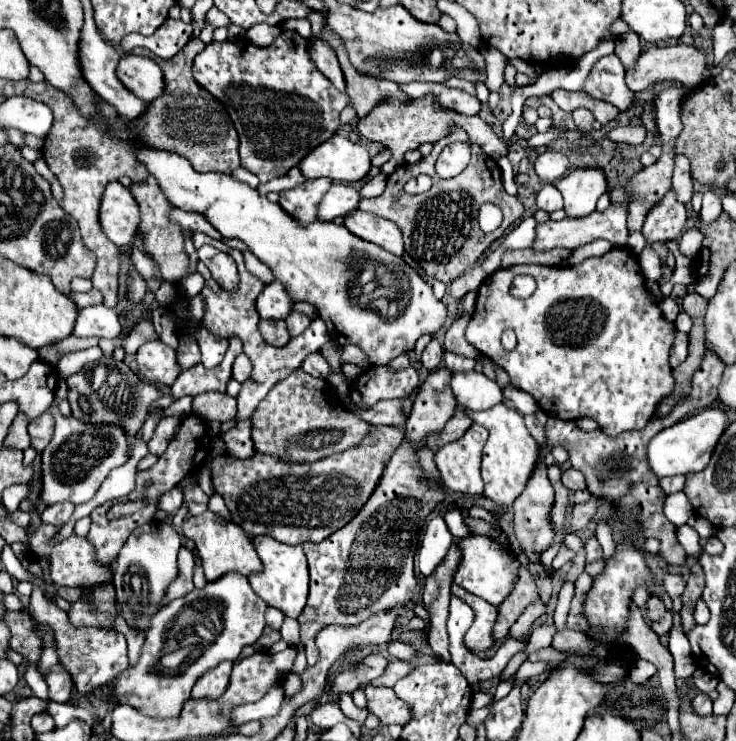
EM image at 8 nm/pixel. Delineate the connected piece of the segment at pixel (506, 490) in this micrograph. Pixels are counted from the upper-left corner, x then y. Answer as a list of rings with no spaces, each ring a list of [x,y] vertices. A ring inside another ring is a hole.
[[[503,402],[495,404],[489,410],[483,410],[483,412],[465,410],[465,414],[475,424],[489,430],[489,438],[483,448],[483,462],[481,462],[481,476],[485,480],[483,494],[499,506],[511,506],[511,502],[523,492],[523,486],[527,484],[527,480],[535,468],[539,446],[533,440],[533,436],[529,434],[529,430],[525,428],[523,416],[517,410],[505,406]]]

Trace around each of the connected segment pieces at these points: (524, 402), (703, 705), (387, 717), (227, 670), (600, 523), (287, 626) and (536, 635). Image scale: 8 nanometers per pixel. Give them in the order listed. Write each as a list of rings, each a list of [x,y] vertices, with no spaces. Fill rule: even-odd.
[[[507,384],[507,386],[503,388],[503,396],[505,396],[505,400],[513,402],[513,406],[515,406],[521,414],[537,414],[537,412],[541,410],[539,404],[537,404],[537,400],[535,400],[531,394],[527,394],[525,390],[521,390],[521,388],[513,386],[513,384]]]
[[[697,694],[695,698],[693,698],[693,702],[691,702],[691,706],[693,706],[693,712],[695,714],[699,714],[699,716],[709,716],[711,714],[711,698],[707,696],[707,694]]]
[[[365,686],[367,696],[367,708],[371,714],[375,714],[383,724],[405,724],[409,722],[409,706],[395,696],[391,688],[377,688],[377,686]]]
[[[223,660],[215,668],[207,670],[199,678],[199,682],[195,682],[191,696],[193,698],[217,698],[227,686],[227,678],[231,674],[231,666],[233,666],[231,660]]]
[[[597,520],[597,528],[595,528],[595,536],[599,540],[599,544],[603,546],[603,558],[609,558],[615,550],[615,542],[613,542],[613,530],[609,520]]]
[[[287,618],[283,620],[283,626],[281,626],[281,638],[289,644],[289,646],[295,646],[295,648],[301,648],[301,642],[299,642],[299,624],[295,618]]]
[[[537,626],[531,634],[529,634],[529,644],[525,644],[523,652],[525,654],[531,654],[535,650],[541,650],[541,648],[547,648],[551,646],[551,640],[553,640],[553,634],[555,634],[555,626]]]

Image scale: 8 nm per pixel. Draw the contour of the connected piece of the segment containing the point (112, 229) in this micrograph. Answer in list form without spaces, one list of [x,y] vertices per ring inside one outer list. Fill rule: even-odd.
[[[109,182],[99,206],[99,222],[105,236],[117,246],[125,246],[133,240],[139,224],[139,208],[131,192],[119,184]]]

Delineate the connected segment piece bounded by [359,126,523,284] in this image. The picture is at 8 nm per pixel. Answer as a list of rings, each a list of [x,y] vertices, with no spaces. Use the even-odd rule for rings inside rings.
[[[451,126],[447,136],[433,144],[433,150],[431,150],[429,156],[425,156],[417,164],[401,164],[391,176],[387,176],[387,188],[385,188],[385,192],[381,196],[363,198],[359,202],[361,210],[373,212],[377,216],[393,220],[399,226],[399,230],[403,232],[405,252],[415,262],[419,262],[419,266],[423,268],[423,272],[427,276],[437,278],[437,280],[441,280],[445,284],[455,280],[463,272],[467,272],[479,260],[479,256],[499,236],[503,236],[507,226],[511,226],[523,214],[521,200],[515,198],[515,196],[509,196],[503,190],[501,170],[499,170],[495,160],[491,160],[491,158],[487,158],[487,154],[483,154],[481,146],[471,144],[471,162],[459,176],[449,178],[449,180],[441,180],[435,174],[433,166],[435,166],[435,160],[437,160],[439,152],[451,142],[467,142],[467,140],[469,140],[469,136],[467,136],[465,130],[461,130],[459,126]],[[419,174],[429,174],[433,178],[433,188],[423,192],[423,194],[411,196],[411,194],[407,194],[403,190],[403,186],[411,176],[419,176]],[[487,202],[499,206],[501,212],[503,212],[503,224],[491,234],[483,232],[479,228],[479,222],[477,222],[479,208],[483,204],[487,204]]]

